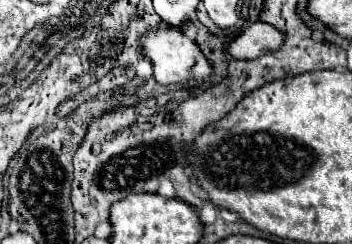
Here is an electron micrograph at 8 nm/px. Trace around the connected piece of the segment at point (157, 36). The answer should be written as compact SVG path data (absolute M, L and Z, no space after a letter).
M165 25L163 29L149 29L141 37L141 47L145 55L151 57L153 69L155 69L155 79L161 85L187 85L189 81L197 83L207 83L213 77L213 63L203 55L199 45L191 41L181 29Z

